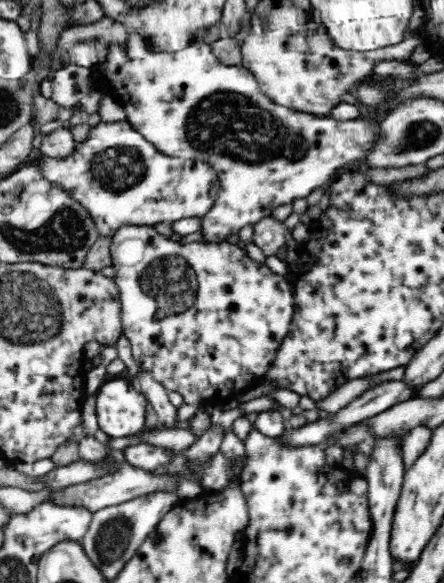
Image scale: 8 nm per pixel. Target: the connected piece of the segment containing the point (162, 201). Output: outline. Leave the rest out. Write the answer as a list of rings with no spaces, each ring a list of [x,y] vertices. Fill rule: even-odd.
[[[126,120],[99,122],[91,128],[88,140],[78,144],[67,158],[49,158],[38,152],[38,148],[33,157],[39,161],[43,175],[49,181],[71,191],[71,195],[83,203],[83,207],[97,223],[99,235],[113,236],[115,230],[125,223],[153,226],[163,220],[171,223],[180,218],[200,217],[211,208],[220,189],[219,175],[213,165],[201,159],[183,159],[159,152],[143,139],[139,131],[133,130]]]

